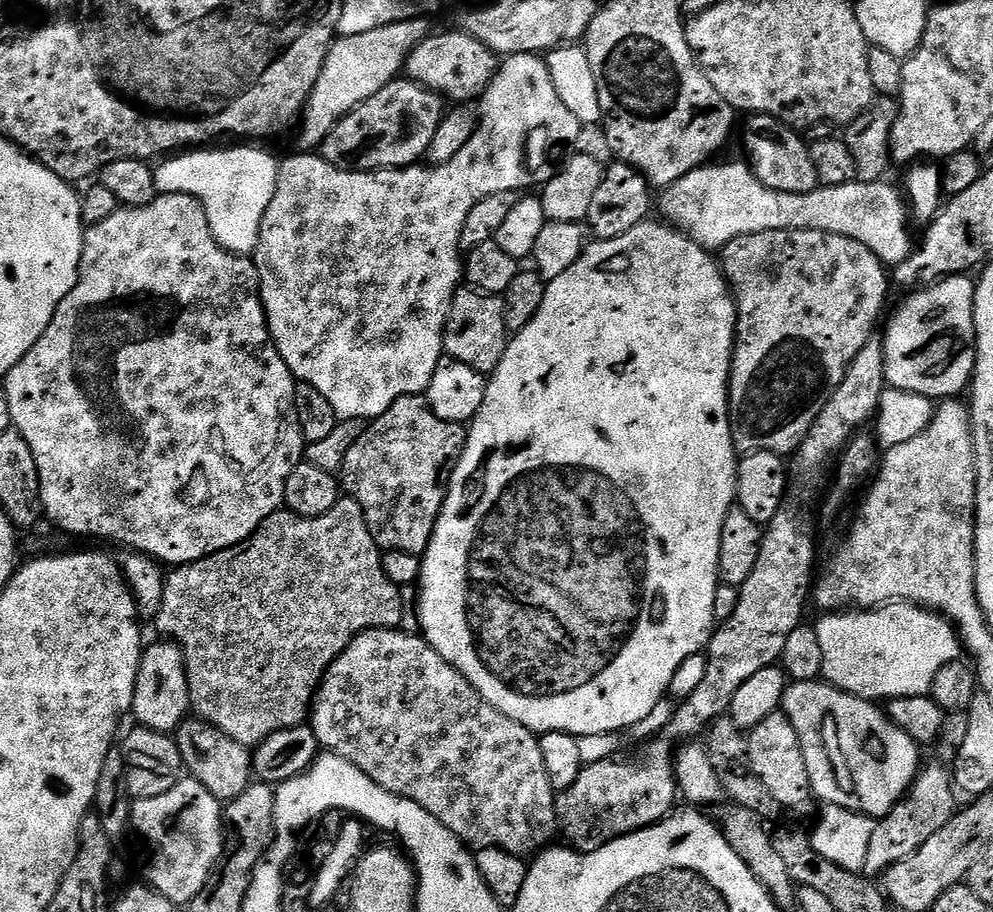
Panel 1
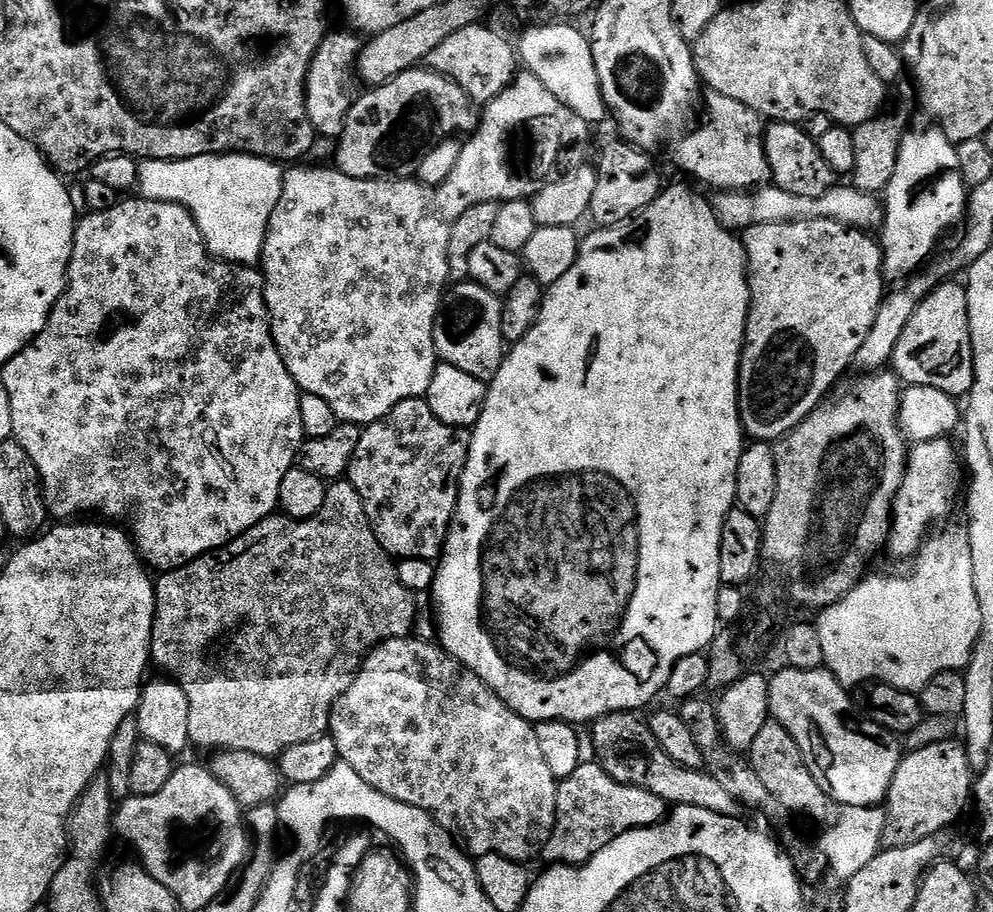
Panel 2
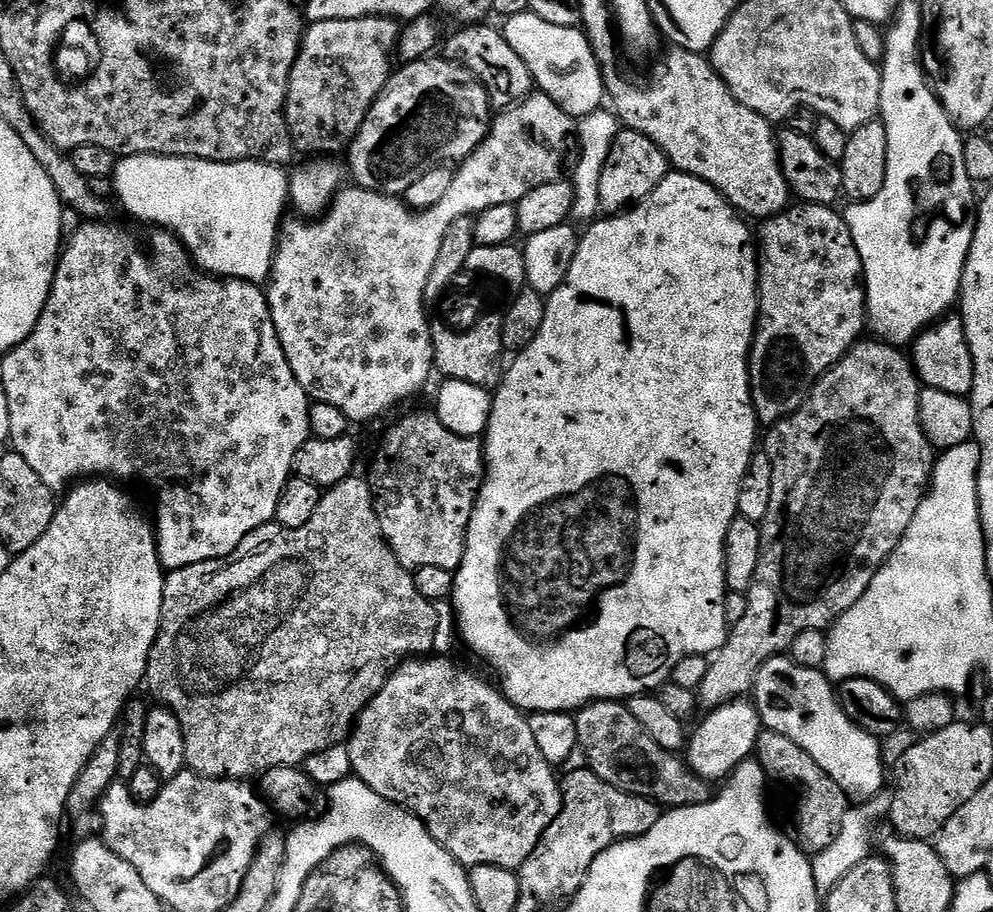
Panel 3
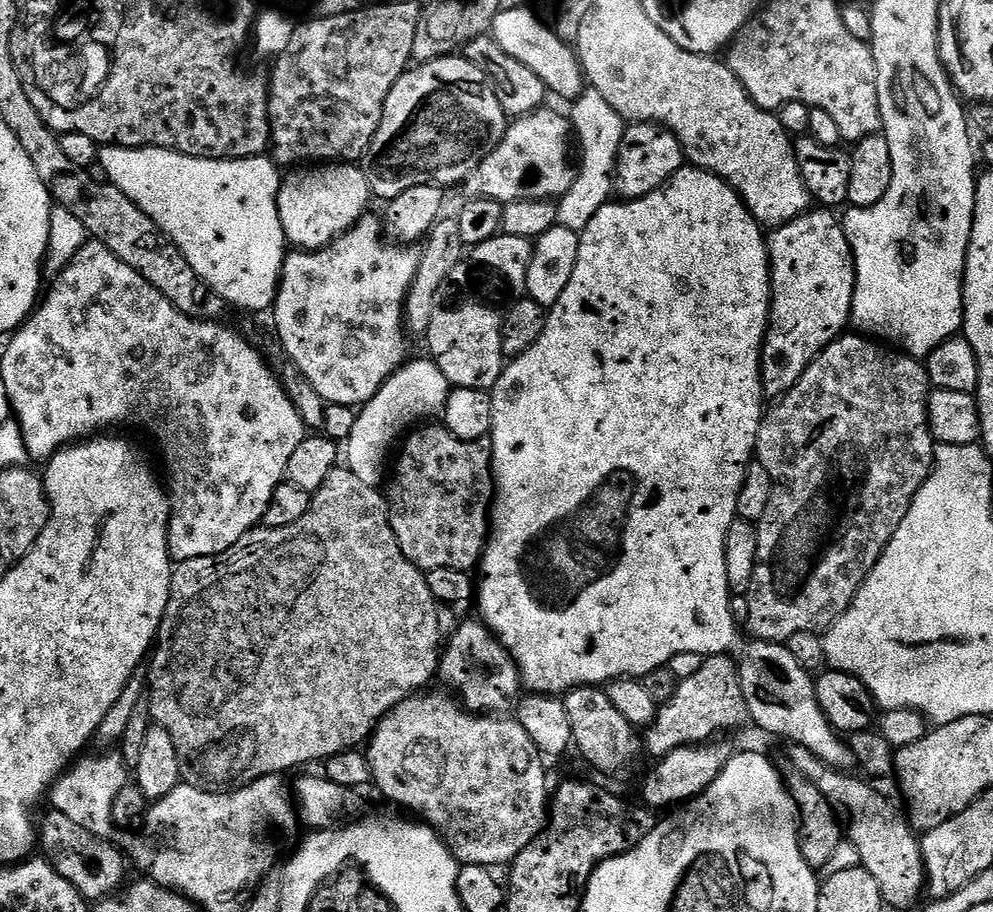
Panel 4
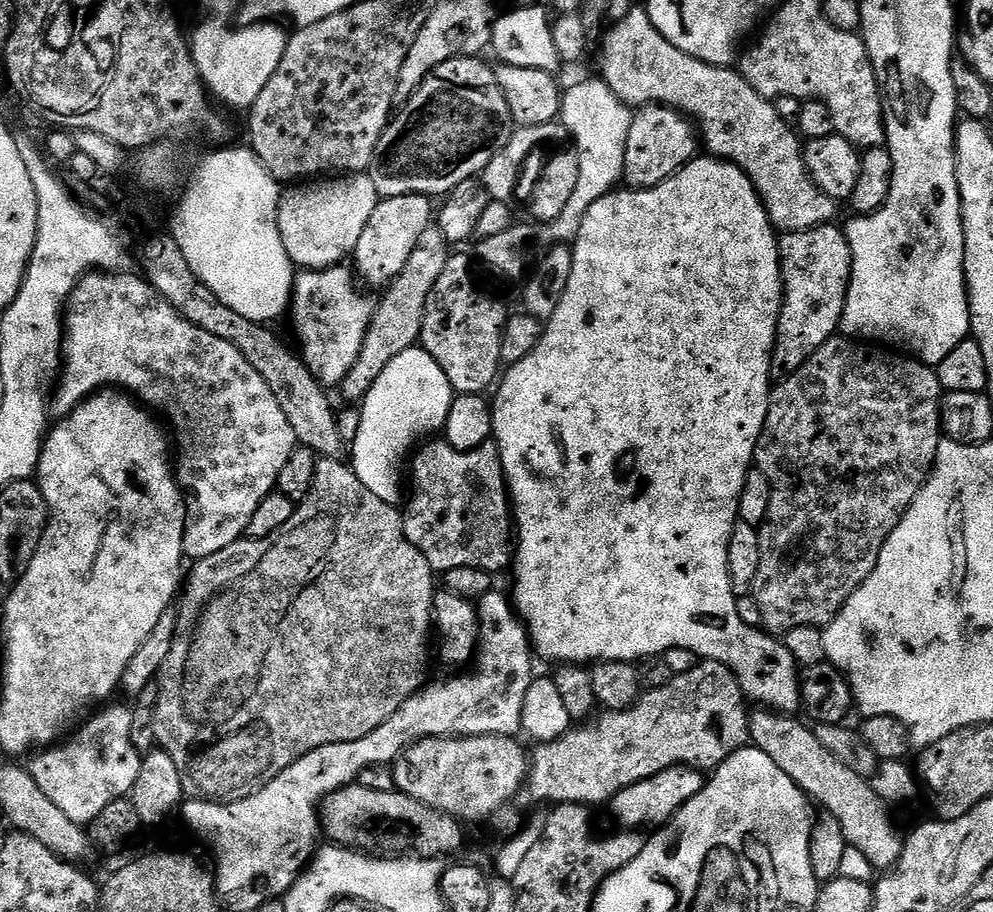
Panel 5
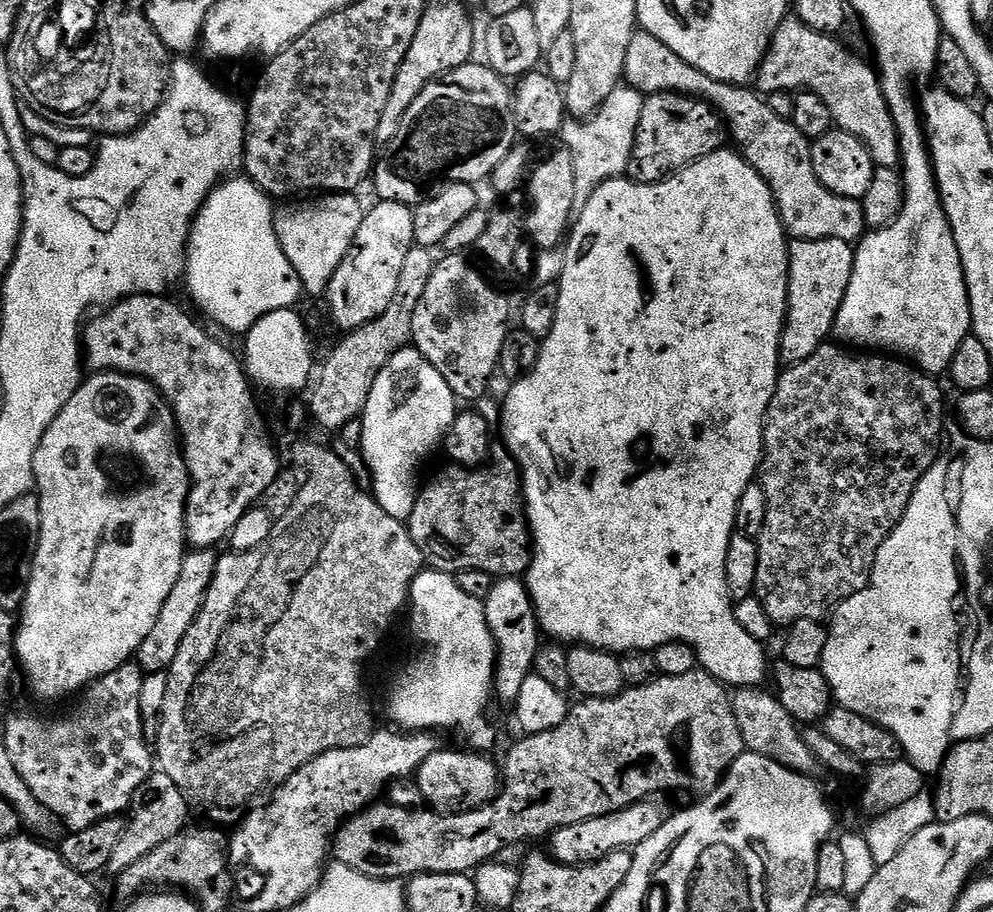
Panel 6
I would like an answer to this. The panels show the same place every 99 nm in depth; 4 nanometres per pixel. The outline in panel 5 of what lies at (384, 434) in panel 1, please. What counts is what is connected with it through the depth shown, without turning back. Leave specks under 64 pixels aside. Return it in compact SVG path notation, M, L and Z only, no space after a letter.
M436 439L410 460L412 497L402 508L406 538L437 573L470 566L499 574L514 560L514 513L500 446L491 439L474 450L454 450L447 440Z

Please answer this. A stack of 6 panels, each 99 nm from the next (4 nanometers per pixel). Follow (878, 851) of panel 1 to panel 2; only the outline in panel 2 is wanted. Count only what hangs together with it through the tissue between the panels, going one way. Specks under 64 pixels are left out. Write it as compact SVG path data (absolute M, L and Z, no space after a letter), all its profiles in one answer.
M953 738L944 742L936 742L932 746L925 746L920 750L908 752L907 755L901 759L898 770L894 770L894 778L890 782L890 790L888 791L888 798L883 805L885 812L885 828L882 830L880 843L884 848L901 848L902 846L910 846L914 842L918 842L922 838L930 838L930 834L938 834L953 827L952 823L959 818L964 812L964 807L969 807L970 801L974 796L974 771L967 758L967 750L965 745L959 739Z

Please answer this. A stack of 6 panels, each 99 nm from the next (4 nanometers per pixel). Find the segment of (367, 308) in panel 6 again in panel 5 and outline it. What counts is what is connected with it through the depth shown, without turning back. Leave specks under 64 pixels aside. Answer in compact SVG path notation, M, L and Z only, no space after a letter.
M406 194L405 196L385 196L374 208L370 222L362 232L354 251L354 272L361 281L365 280L374 287L383 289L391 285L398 274L410 262L410 254L414 254L414 246L418 246L418 238L429 228L434 220L433 201L427 196Z

